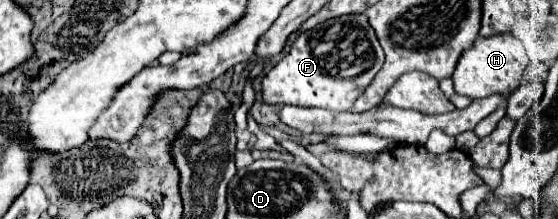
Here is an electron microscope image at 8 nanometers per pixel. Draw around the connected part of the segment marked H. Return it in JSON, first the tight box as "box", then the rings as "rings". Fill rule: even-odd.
{"box":[453,33,527,99],"rings":[[[503,33],[493,37],[477,37],[475,43],[469,49],[465,49],[457,61],[457,67],[453,71],[455,91],[471,99],[481,99],[493,93],[509,95],[523,83],[525,65],[527,59],[521,51],[521,43],[513,35]]]}

